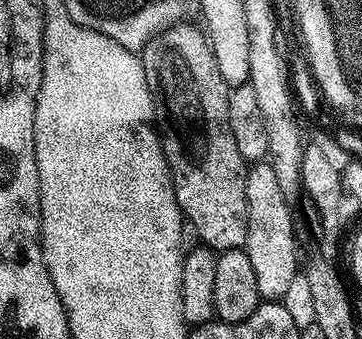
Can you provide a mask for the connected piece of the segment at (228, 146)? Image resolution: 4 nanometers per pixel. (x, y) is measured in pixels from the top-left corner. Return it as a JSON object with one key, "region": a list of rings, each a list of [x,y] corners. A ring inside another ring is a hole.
{"region":[[[185,19],[177,20],[168,26],[167,29],[161,29],[146,44],[144,44],[142,52],[139,54],[140,62],[144,65],[146,71],[146,83],[148,90],[152,96],[152,107],[154,110],[154,124],[160,135],[160,146],[164,152],[165,159],[168,160],[168,172],[170,174],[170,182],[172,181],[171,196],[178,203],[180,212],[185,221],[194,223],[198,227],[198,235],[201,242],[207,248],[213,251],[221,251],[230,248],[239,249],[243,246],[246,225],[248,222],[248,208],[246,207],[246,185],[244,183],[244,175],[246,172],[246,162],[244,156],[238,151],[238,145],[234,143],[234,135],[230,131],[230,123],[228,122],[228,95],[230,92],[229,85],[224,82],[222,75],[218,71],[218,63],[214,59],[214,51],[212,45],[207,39],[205,30],[199,24],[191,25]]]}

